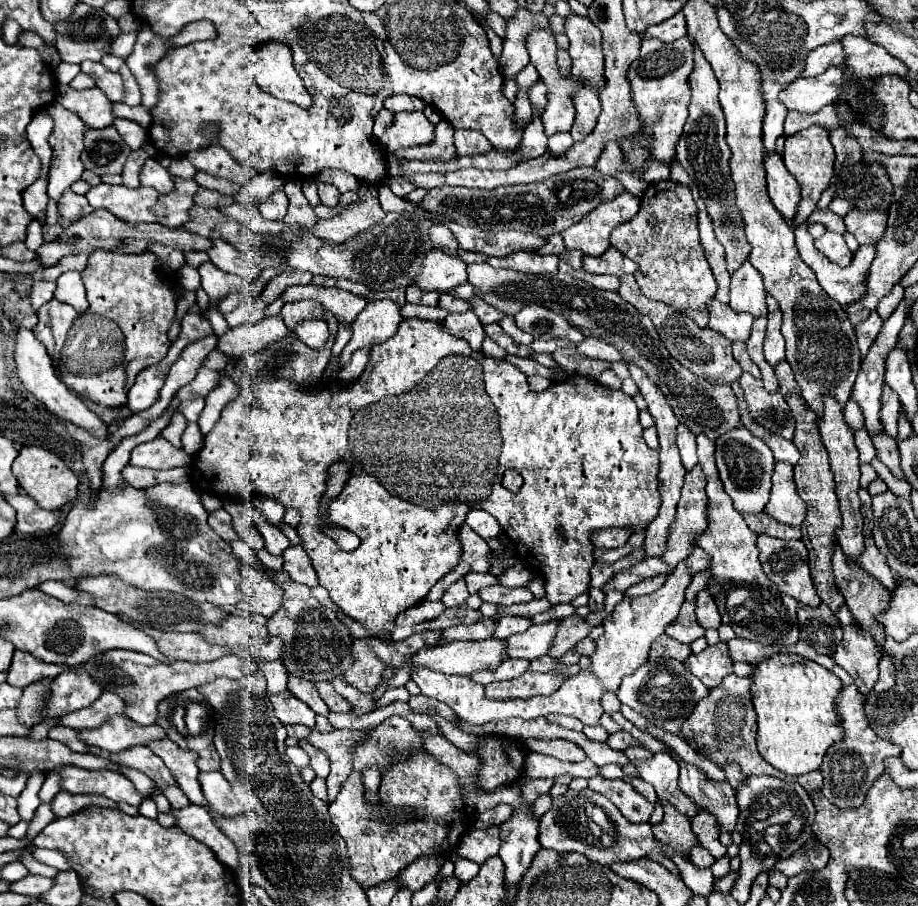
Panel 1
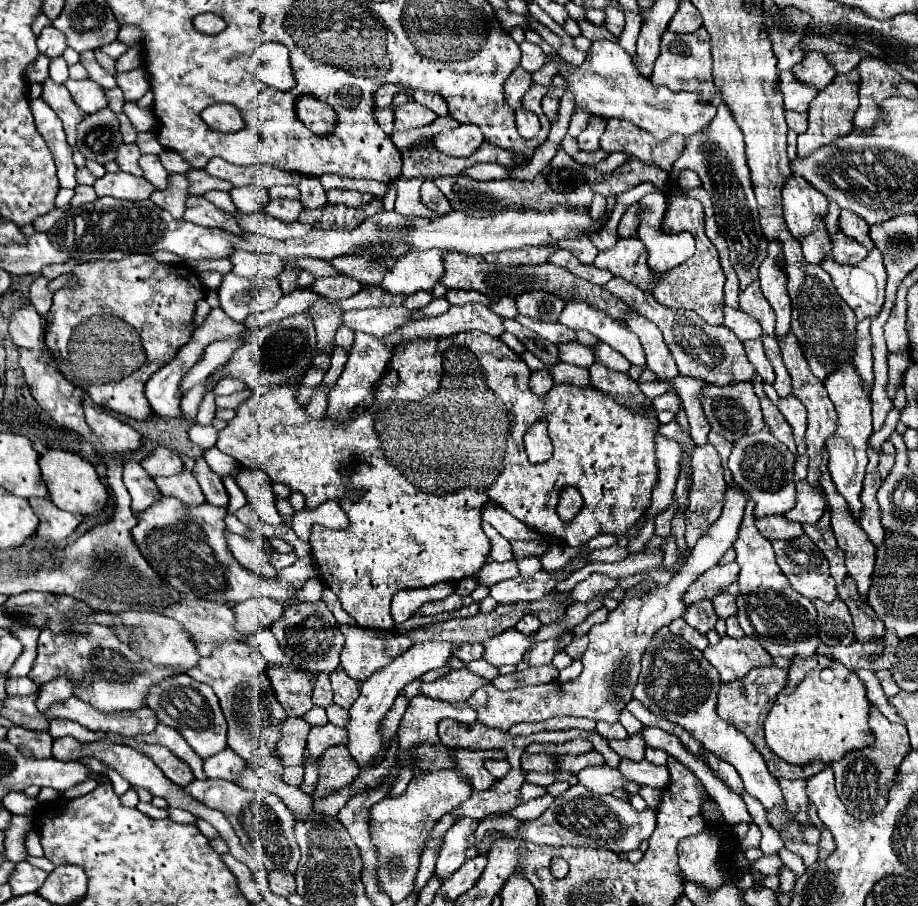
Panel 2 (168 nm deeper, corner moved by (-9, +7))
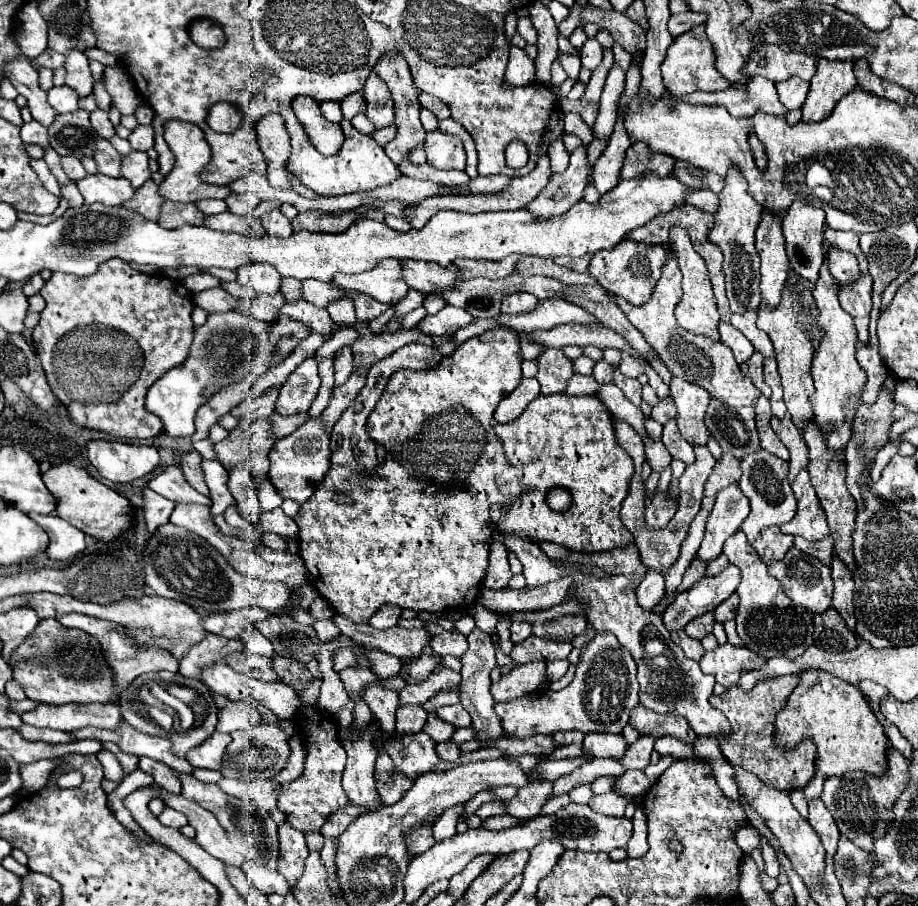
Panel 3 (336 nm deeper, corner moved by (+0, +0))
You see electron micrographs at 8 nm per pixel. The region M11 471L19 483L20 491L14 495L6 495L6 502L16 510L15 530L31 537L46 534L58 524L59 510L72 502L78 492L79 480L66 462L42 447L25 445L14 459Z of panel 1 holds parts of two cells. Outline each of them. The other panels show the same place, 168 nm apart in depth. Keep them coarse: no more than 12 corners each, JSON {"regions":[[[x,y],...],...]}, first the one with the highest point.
{"regions":[[[23,446],[11,471],[43,509],[59,512],[79,480],[59,455]],[[26,492],[6,495],[16,510],[15,530],[31,537],[58,524]]]}

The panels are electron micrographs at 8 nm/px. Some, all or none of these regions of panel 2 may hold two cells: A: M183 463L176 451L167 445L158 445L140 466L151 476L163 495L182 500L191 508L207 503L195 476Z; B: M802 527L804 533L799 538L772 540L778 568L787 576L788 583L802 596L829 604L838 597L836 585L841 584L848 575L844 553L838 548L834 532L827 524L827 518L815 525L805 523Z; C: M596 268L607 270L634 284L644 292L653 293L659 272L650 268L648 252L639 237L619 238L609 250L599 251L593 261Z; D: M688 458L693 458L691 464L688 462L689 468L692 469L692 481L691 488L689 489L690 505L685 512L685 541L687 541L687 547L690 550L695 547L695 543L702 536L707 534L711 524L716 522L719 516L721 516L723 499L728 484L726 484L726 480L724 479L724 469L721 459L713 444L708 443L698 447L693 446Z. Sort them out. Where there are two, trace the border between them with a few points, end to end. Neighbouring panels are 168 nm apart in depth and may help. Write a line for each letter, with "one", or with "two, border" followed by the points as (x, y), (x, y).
A: two, border (185, 469), (173, 475), (155, 476), (152, 479)
B: two, border (804, 532), (827, 560), (829, 573), (836, 584)
C: one
D: one

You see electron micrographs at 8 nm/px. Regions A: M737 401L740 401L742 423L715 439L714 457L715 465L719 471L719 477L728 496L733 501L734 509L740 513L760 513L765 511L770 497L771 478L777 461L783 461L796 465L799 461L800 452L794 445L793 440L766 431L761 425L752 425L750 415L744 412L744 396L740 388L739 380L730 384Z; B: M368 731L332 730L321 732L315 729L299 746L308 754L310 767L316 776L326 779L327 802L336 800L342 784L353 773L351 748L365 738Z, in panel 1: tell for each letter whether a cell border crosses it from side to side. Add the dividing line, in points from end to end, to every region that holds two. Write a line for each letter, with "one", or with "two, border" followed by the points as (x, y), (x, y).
A: two, border (740, 425), (745, 426), (771, 450), (773, 459), (776, 462)
B: two, border (305, 739), (326, 753), (329, 759), (329, 770), (326, 779)

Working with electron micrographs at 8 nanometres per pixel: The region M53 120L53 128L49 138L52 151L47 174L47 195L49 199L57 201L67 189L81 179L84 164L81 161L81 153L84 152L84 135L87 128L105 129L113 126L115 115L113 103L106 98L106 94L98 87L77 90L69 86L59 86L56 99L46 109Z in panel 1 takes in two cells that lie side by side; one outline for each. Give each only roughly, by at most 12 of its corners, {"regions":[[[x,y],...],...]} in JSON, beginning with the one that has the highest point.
{"regions":[[[59,86],[55,100],[86,128],[113,126],[113,103],[98,87]],[[56,100],[47,195],[58,202],[85,170],[87,128]]]}

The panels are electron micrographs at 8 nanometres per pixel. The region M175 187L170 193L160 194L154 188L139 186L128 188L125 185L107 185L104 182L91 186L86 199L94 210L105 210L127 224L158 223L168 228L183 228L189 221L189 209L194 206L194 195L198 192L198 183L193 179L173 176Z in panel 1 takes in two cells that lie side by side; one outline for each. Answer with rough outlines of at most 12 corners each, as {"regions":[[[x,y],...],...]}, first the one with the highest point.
{"regions":[[[173,176],[175,187],[160,194],[154,213],[160,224],[183,228],[198,183]],[[91,186],[86,199],[127,224],[158,223],[160,192]]]}

